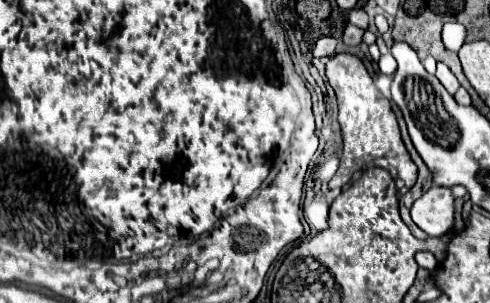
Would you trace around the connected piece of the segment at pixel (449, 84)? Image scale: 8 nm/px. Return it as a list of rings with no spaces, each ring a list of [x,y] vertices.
[[[438,63],[438,69],[436,69],[436,77],[440,79],[440,83],[448,89],[448,93],[450,95],[454,95],[456,91],[458,91],[458,87],[460,87],[460,83],[458,83],[458,79],[454,77],[454,73],[444,65],[444,63]]]

